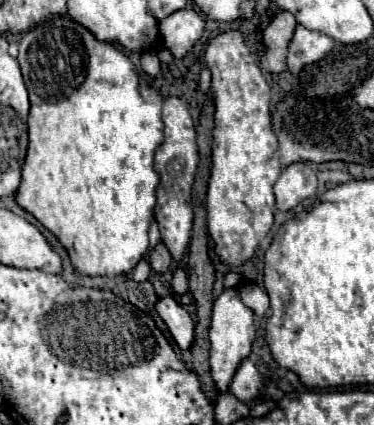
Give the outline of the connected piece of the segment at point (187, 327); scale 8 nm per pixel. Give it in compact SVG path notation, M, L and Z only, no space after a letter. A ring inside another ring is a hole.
M171 296L161 298L157 304L157 314L163 318L163 322L169 326L177 346L181 350L189 350L193 344L193 330L195 330L195 322L193 318L187 314L187 310L177 304Z

